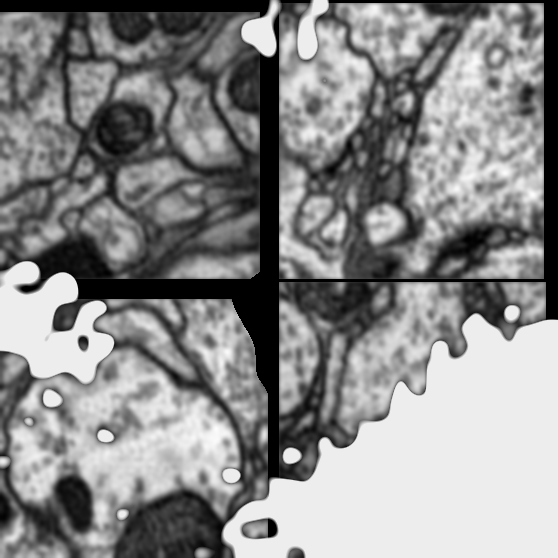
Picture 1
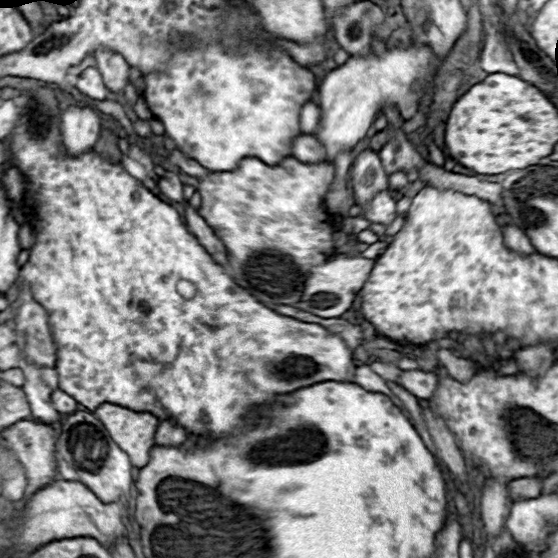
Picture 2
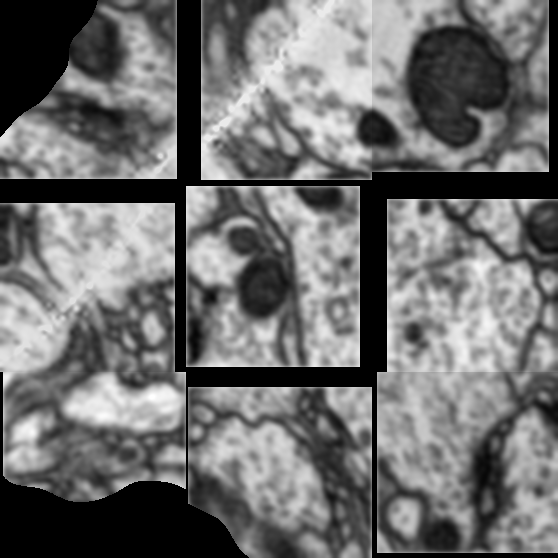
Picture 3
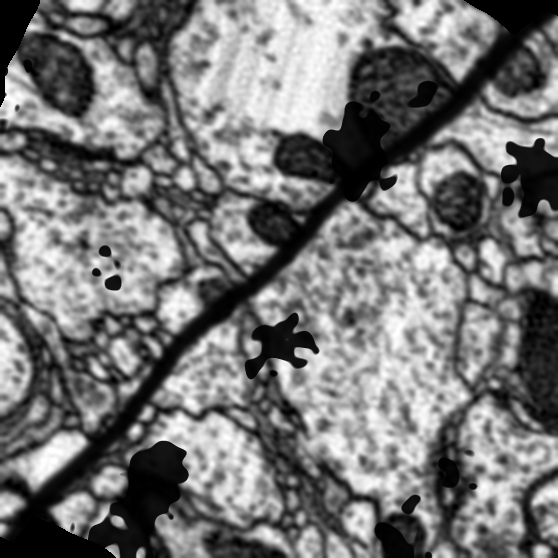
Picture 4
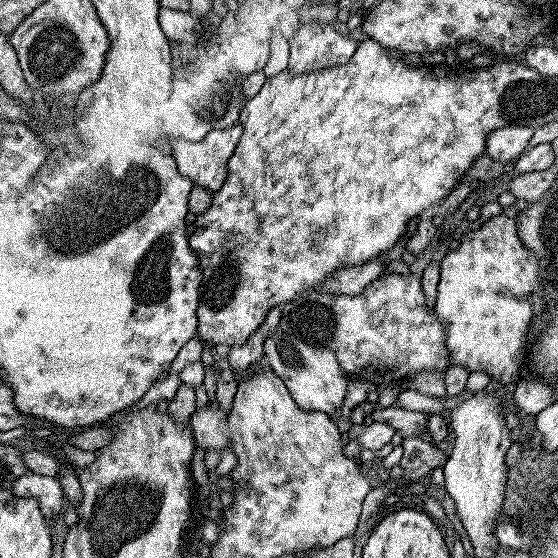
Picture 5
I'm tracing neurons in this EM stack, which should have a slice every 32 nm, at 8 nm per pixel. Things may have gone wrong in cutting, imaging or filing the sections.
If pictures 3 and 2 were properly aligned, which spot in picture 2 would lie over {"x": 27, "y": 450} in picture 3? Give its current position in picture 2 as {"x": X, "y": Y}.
{"x": 436, "y": 0}

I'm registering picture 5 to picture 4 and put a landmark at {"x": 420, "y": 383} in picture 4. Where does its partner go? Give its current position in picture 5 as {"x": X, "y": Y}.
{"x": 363, "y": 96}

